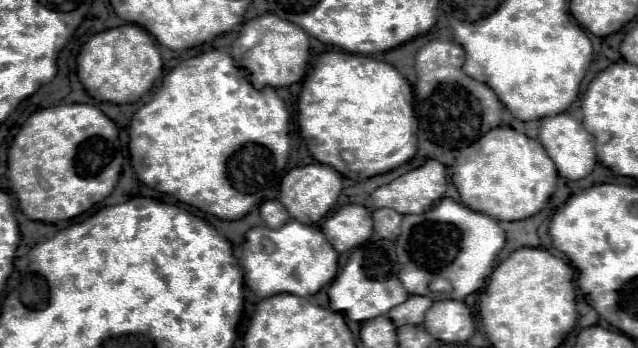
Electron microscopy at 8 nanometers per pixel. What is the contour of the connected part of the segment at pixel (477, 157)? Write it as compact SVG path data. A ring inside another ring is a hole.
M497 127L461 151L451 175L463 205L497 221L519 221L539 213L555 191L557 169L543 145L511 127Z

